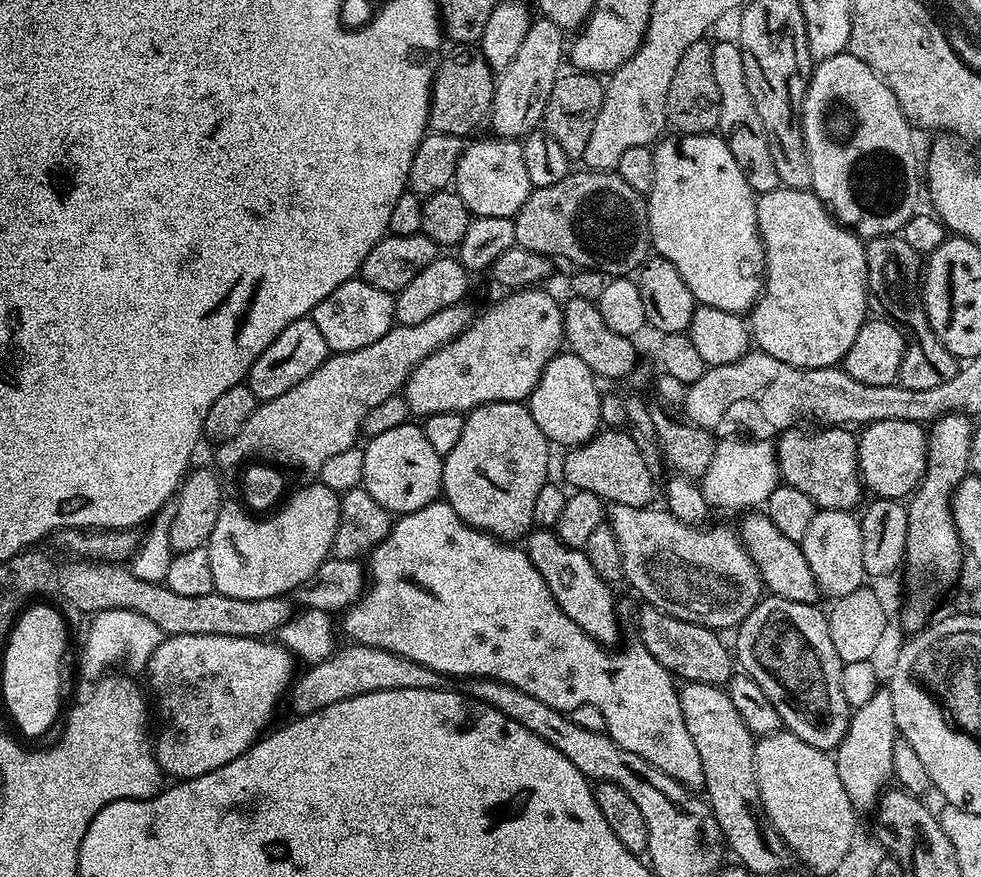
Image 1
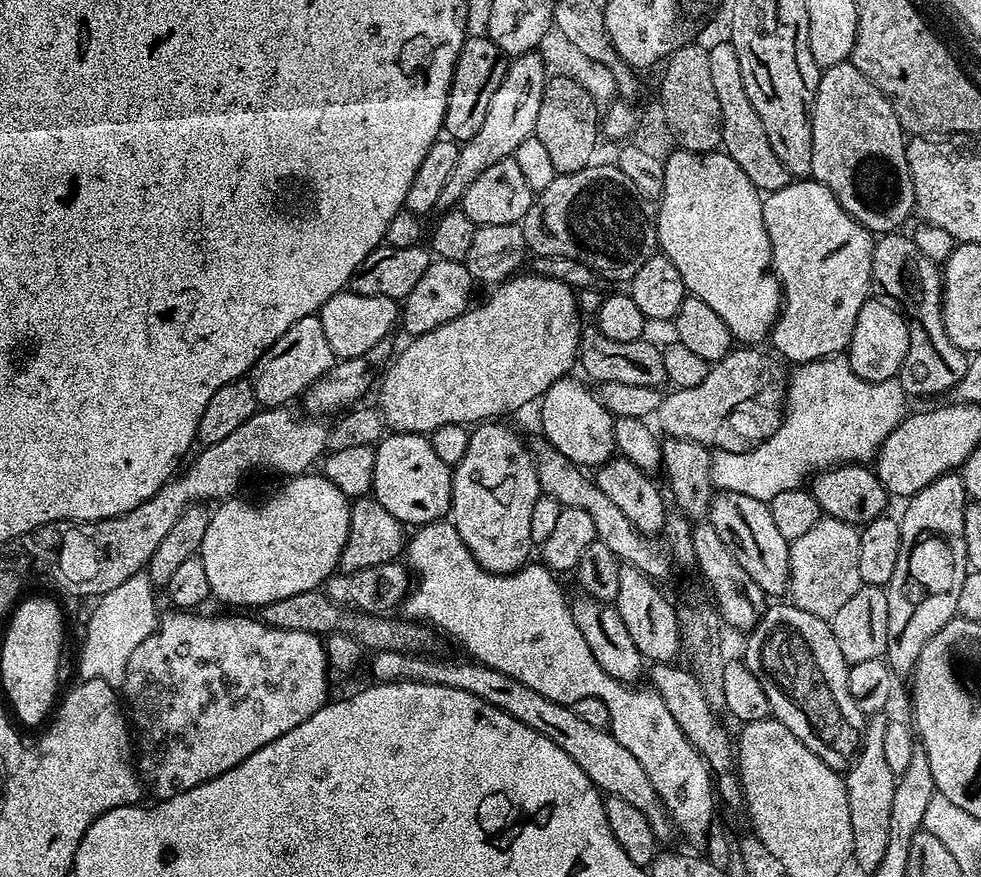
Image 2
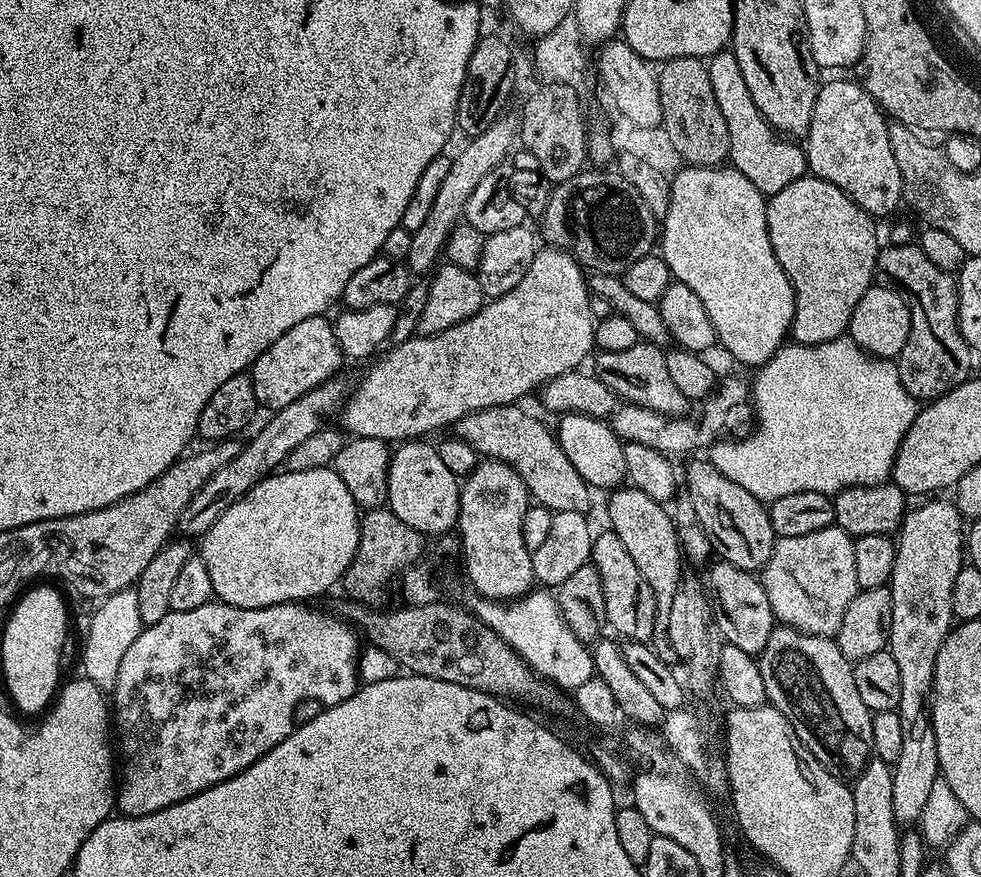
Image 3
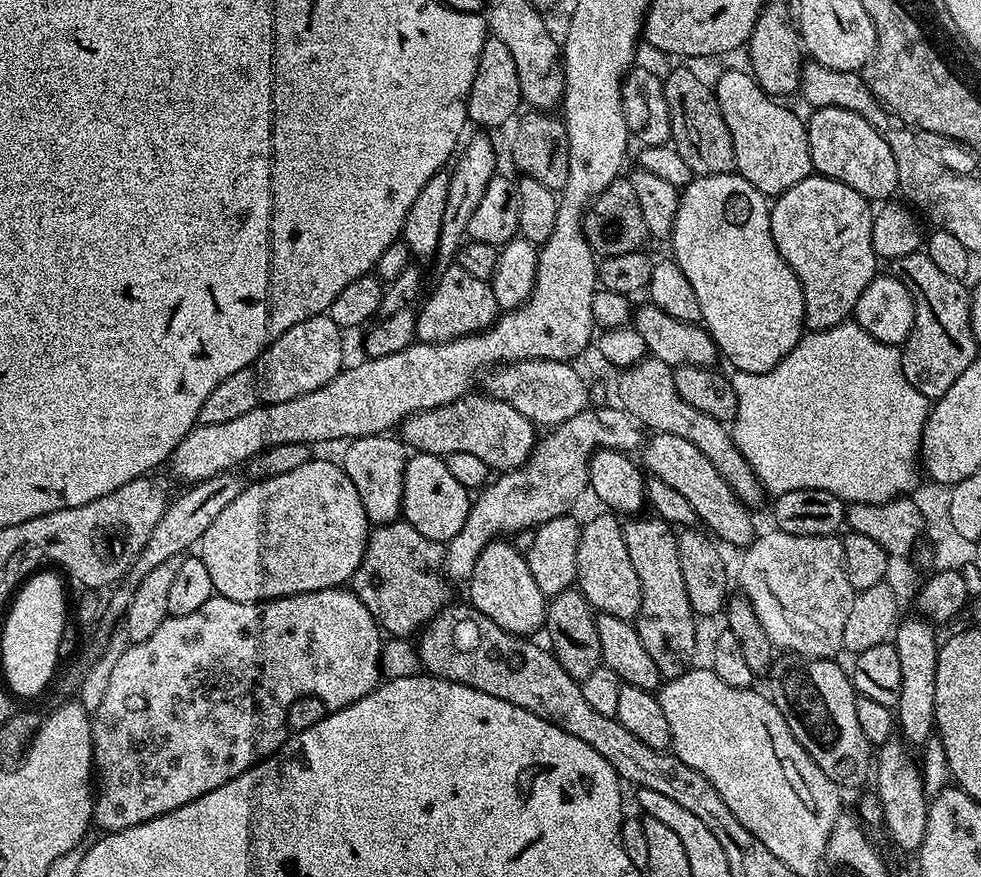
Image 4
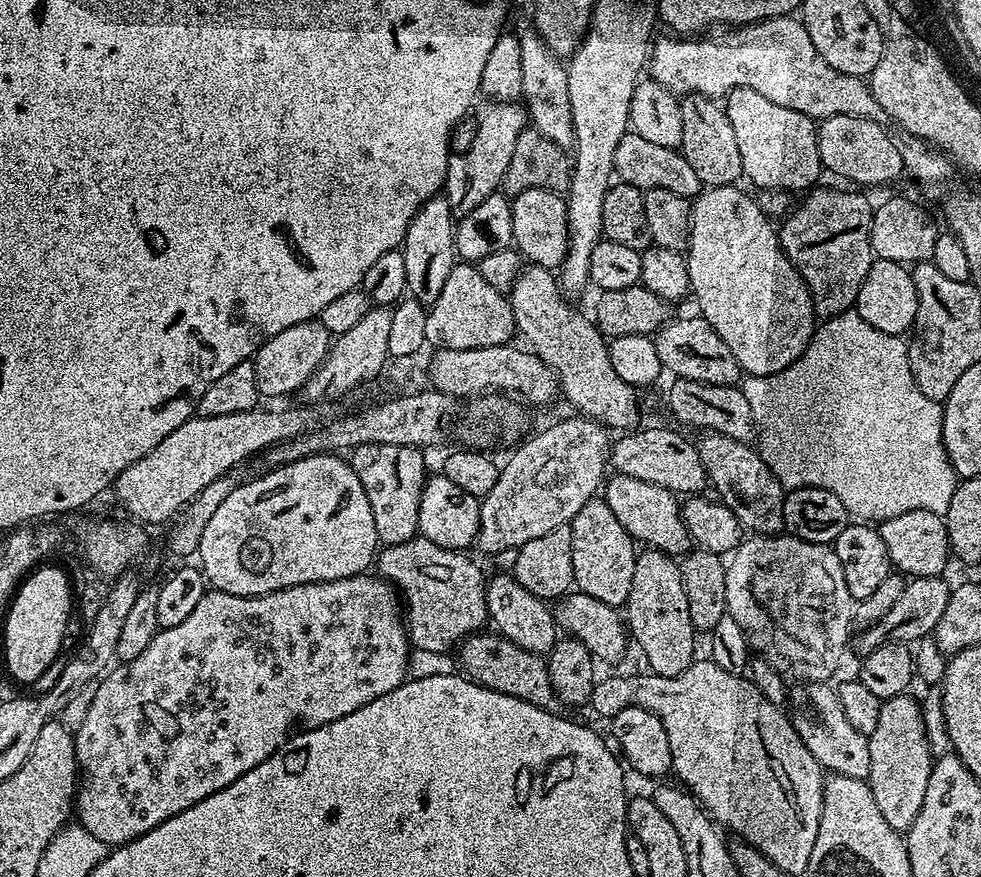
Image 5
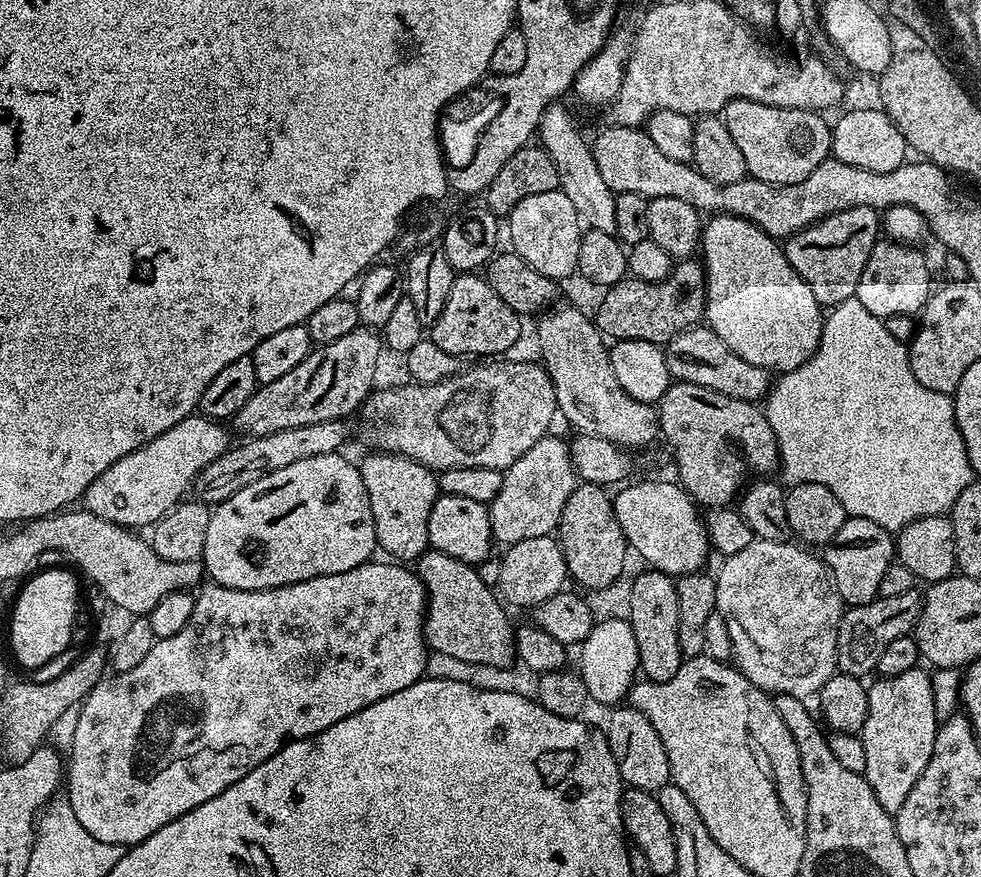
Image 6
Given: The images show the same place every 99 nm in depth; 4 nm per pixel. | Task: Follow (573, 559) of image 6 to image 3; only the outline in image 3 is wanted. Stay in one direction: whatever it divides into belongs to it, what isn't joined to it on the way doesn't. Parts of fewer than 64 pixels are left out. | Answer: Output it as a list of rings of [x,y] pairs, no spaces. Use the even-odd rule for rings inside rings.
[[[611,530],[597,535],[592,541],[592,559],[590,561],[602,578],[602,594],[606,597],[607,627],[617,632],[617,637],[624,636],[625,641],[638,640],[648,642],[656,636],[656,599],[654,590],[646,578],[642,578],[642,570],[634,566],[634,558],[630,558],[630,550],[622,546],[622,538]]]

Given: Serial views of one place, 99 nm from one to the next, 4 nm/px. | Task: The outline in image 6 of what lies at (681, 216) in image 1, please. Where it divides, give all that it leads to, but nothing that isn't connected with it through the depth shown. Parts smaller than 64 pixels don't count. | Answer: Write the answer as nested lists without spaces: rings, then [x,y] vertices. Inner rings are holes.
[[[716,214],[709,220],[712,221],[709,224],[707,221],[702,228],[702,253],[704,252],[702,263],[704,266],[704,278],[708,281],[708,293],[704,303],[707,327],[712,328],[714,334],[718,334],[718,338],[722,338],[722,342],[726,342],[726,346],[730,346],[730,350],[734,350],[734,354],[738,354],[738,358],[746,358],[746,362],[754,362],[754,366],[767,368],[769,373],[783,374],[802,366],[802,362],[806,362],[818,350],[818,342],[822,338],[822,330],[824,329],[826,312],[818,302],[818,298],[814,298],[814,290],[810,290],[810,286],[806,286],[806,282],[797,274],[794,266],[790,266],[790,262],[786,258],[783,247],[778,243],[777,237],[766,235],[758,226],[746,222],[740,216],[721,216]]]

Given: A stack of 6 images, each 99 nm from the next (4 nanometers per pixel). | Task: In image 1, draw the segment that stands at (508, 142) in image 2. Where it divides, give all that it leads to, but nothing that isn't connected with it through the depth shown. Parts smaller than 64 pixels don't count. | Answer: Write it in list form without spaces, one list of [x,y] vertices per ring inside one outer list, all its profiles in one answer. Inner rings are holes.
[[[536,18],[529,23],[526,38],[522,38],[522,46],[518,46],[518,54],[514,54],[514,62],[496,76],[490,125],[497,137],[524,138],[543,121],[550,90],[554,90],[554,82],[562,72],[560,59],[566,56],[564,36],[565,29],[550,20]]]

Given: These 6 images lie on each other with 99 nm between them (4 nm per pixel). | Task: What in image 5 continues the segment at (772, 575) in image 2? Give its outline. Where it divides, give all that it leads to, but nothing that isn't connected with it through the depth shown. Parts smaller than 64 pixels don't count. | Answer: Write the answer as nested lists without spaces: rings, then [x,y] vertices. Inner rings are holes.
[[[644,428],[641,432],[637,430],[628,430],[623,433],[624,436],[620,441],[611,445],[608,453],[607,463],[610,465],[611,471],[617,476],[625,476],[626,478],[638,478],[638,482],[650,482],[654,486],[662,486],[666,490],[670,490],[674,494],[700,494],[705,491],[706,477],[704,475],[704,467],[702,466],[702,458],[698,458],[698,450],[695,443],[691,439],[687,440],[683,436],[683,431],[672,428]]]

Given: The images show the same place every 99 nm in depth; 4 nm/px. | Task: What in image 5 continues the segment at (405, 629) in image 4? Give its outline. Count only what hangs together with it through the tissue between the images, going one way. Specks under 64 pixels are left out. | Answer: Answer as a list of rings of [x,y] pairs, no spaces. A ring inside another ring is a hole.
[[[421,535],[379,549],[374,561],[375,571],[391,581],[402,601],[402,619],[408,630],[408,643],[412,648],[448,652],[455,649],[464,637],[481,631],[489,623],[488,607],[484,597],[486,575],[484,576],[483,570],[468,555],[469,553],[464,550],[455,552],[438,546]]]

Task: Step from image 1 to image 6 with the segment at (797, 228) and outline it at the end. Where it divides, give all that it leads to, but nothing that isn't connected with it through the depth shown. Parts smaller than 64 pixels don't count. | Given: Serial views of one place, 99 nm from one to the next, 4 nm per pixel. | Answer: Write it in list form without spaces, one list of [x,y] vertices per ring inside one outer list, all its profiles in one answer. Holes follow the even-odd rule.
[[[854,206],[822,218],[809,228],[787,237],[783,245],[790,266],[814,290],[821,306],[835,306],[853,299],[858,290],[858,278],[866,270],[866,258],[881,235],[881,213],[870,206]]]

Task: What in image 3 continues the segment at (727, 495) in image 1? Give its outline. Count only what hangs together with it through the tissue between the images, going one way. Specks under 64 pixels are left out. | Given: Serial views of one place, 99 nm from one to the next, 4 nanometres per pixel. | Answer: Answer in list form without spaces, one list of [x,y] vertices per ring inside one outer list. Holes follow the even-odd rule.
[[[847,335],[834,338],[830,342],[821,344],[789,343],[778,349],[765,364],[755,369],[756,377],[750,380],[750,396],[754,401],[754,431],[743,438],[725,438],[709,447],[706,452],[707,459],[712,465],[730,478],[730,482],[738,482],[738,486],[750,490],[754,498],[771,502],[783,498],[786,494],[799,492],[826,492],[835,494],[843,488],[857,488],[858,486],[874,486],[885,483],[891,477],[892,467],[896,462],[896,455],[902,446],[902,440],[910,430],[918,411],[918,401],[915,400],[902,386],[902,378],[898,374],[895,363],[891,359],[872,356],[863,352]]]

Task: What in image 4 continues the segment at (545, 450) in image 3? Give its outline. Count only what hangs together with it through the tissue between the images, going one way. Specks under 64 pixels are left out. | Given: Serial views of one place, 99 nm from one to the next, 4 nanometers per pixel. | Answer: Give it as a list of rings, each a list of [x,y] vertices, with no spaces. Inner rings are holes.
[[[487,394],[476,395],[460,396],[446,406],[422,410],[407,416],[398,428],[403,443],[409,449],[431,456],[474,454],[482,458],[482,462],[486,462],[490,470],[500,474],[513,472],[515,468],[522,467],[536,446],[537,425],[518,414],[518,410],[514,410],[514,406],[506,402],[495,400]]]

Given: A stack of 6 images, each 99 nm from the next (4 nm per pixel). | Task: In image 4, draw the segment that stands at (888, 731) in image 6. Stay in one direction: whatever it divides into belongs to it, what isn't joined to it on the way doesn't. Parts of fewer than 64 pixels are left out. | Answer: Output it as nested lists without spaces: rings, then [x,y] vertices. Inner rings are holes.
[[[893,738],[886,744],[879,745],[874,756],[875,772],[874,794],[880,799],[884,822],[883,831],[888,831],[888,836],[904,852],[919,853],[922,838],[926,838],[926,818],[930,797],[924,792],[921,765],[910,753],[909,745]]]

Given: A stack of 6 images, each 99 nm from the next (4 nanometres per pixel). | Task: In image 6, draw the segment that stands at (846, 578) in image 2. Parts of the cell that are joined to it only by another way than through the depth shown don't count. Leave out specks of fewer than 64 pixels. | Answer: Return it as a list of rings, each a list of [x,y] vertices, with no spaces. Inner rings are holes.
[[[752,539],[746,550],[723,557],[720,573],[715,573],[716,611],[722,614],[730,630],[732,660],[754,686],[769,694],[790,694],[801,698],[815,697],[831,676],[837,675],[836,647],[838,626],[846,611],[832,575],[815,551],[796,542],[770,542]]]

